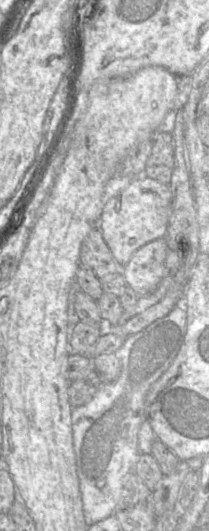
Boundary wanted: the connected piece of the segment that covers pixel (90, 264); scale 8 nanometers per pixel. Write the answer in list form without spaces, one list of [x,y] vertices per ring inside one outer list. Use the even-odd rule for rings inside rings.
[[[97,226],[82,242],[80,265],[90,269],[98,279],[102,279],[108,274],[122,272],[123,269],[123,266],[114,259]]]

